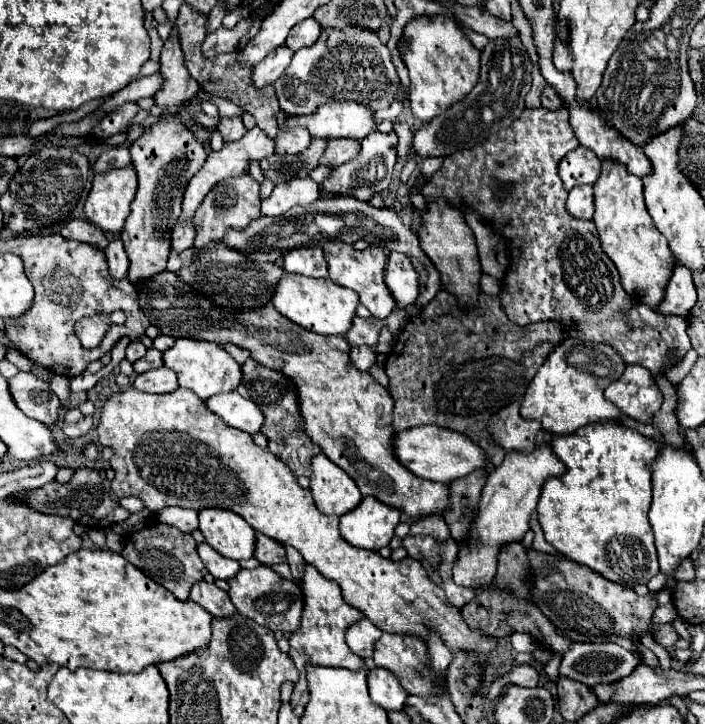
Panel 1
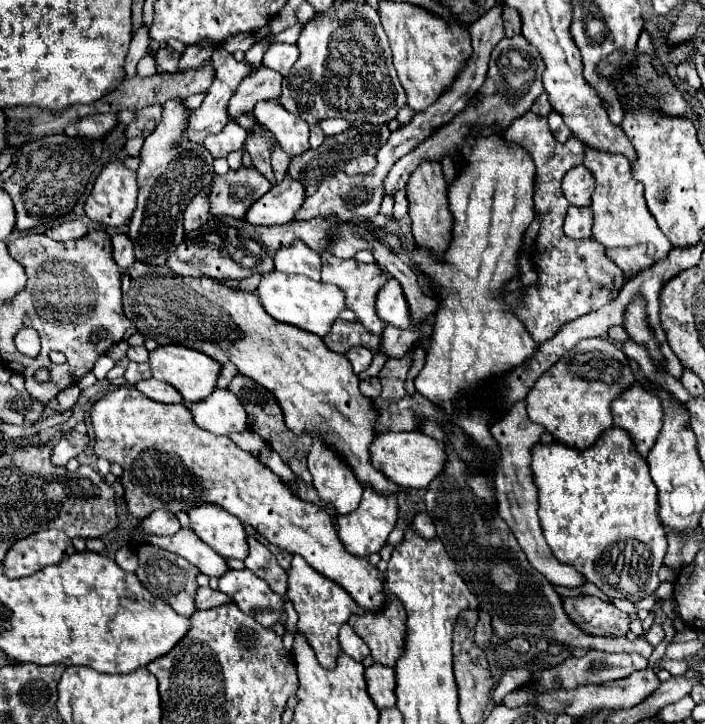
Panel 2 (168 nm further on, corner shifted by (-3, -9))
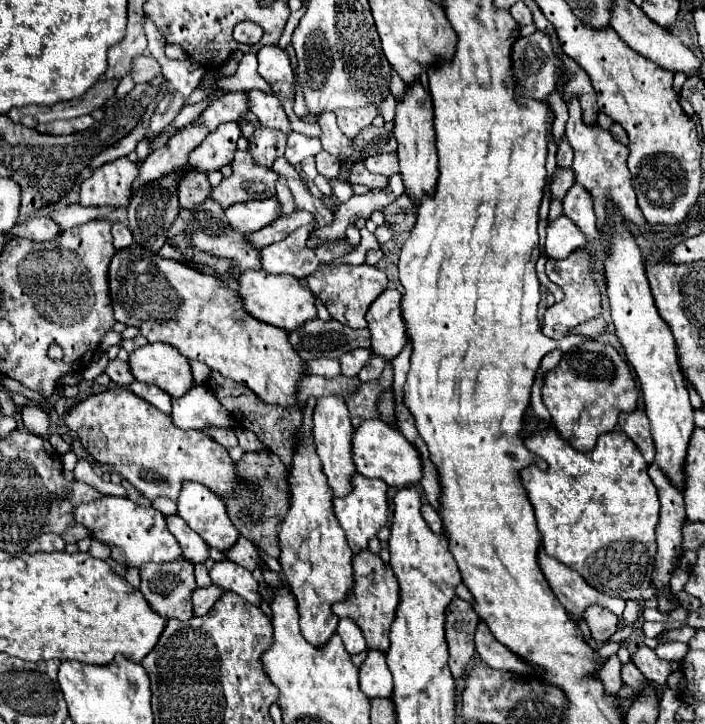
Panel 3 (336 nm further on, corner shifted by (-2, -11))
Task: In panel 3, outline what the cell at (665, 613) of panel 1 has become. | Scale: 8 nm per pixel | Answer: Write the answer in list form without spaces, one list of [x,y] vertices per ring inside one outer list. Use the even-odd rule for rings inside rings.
[[[639,647],[633,655],[631,655],[631,659],[633,659],[633,663],[635,663],[635,667],[649,679],[649,681],[653,681],[655,685],[666,685],[667,677],[671,673],[671,671],[681,669],[680,661],[666,661],[663,659],[659,659],[657,655],[655,655],[655,651],[653,649],[649,649],[649,647]]]

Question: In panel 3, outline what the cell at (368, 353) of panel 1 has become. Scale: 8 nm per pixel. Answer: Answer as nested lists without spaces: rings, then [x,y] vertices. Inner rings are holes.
[[[353,349],[353,351],[345,353],[339,359],[339,363],[341,363],[341,375],[355,377],[365,367],[365,363],[369,361],[369,357],[371,357],[369,349]]]

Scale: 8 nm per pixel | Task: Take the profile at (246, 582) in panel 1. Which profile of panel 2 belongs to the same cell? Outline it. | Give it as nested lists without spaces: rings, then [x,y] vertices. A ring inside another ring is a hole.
[[[230,569],[230,573],[220,577],[220,591],[230,595],[240,611],[254,617],[260,625],[266,625],[268,629],[280,623],[280,617],[286,611],[284,597],[272,593],[268,583],[248,569]]]

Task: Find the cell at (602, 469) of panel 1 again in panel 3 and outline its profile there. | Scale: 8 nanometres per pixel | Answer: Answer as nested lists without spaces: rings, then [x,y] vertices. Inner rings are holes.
[[[545,427],[545,429],[539,429],[535,431],[533,435],[529,435],[525,439],[525,447],[529,451],[533,451],[535,455],[543,457],[547,463],[549,463],[549,469],[547,471],[541,471],[537,469],[535,465],[533,467],[527,467],[521,471],[521,477],[523,477],[523,487],[527,489],[529,493],[529,501],[533,503],[533,509],[535,509],[535,517],[537,517],[537,527],[543,535],[543,549],[547,555],[555,557],[557,561],[561,561],[563,565],[567,565],[569,569],[577,571],[591,587],[595,587],[597,591],[609,595],[609,597],[621,597],[621,599],[641,599],[641,591],[647,589],[651,585],[651,567],[653,567],[653,561],[655,561],[655,525],[659,521],[659,497],[657,497],[657,491],[647,475],[647,467],[645,467],[645,459],[641,455],[641,451],[635,447],[635,443],[623,435],[621,431],[609,431],[605,435],[601,435],[597,439],[597,445],[593,451],[589,453],[581,453],[581,451],[575,451],[571,445],[567,445],[567,441],[563,441],[563,437],[553,429],[553,427]]]

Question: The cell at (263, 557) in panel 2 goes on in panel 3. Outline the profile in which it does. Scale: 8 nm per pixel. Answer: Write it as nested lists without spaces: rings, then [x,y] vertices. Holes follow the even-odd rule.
[[[239,537],[237,543],[235,543],[235,547],[231,547],[231,549],[225,551],[225,557],[229,561],[233,561],[233,563],[245,567],[245,569],[249,569],[249,571],[257,569],[259,563],[261,563],[261,557],[257,555],[253,543],[249,539],[245,539],[245,537]]]

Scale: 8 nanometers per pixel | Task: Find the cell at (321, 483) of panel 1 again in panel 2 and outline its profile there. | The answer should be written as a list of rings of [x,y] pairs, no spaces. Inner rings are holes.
[[[314,441],[308,455],[308,469],[314,477],[314,487],[324,505],[332,507],[336,515],[358,509],[364,487],[358,483],[348,465],[344,465],[334,451],[320,441]]]

